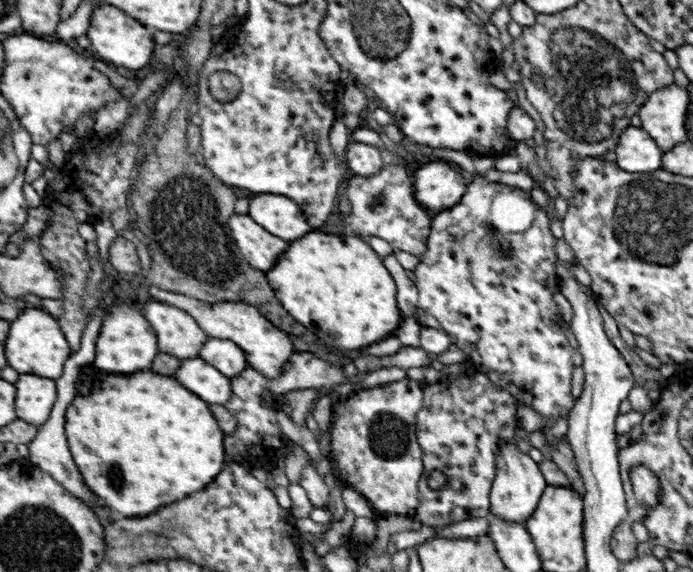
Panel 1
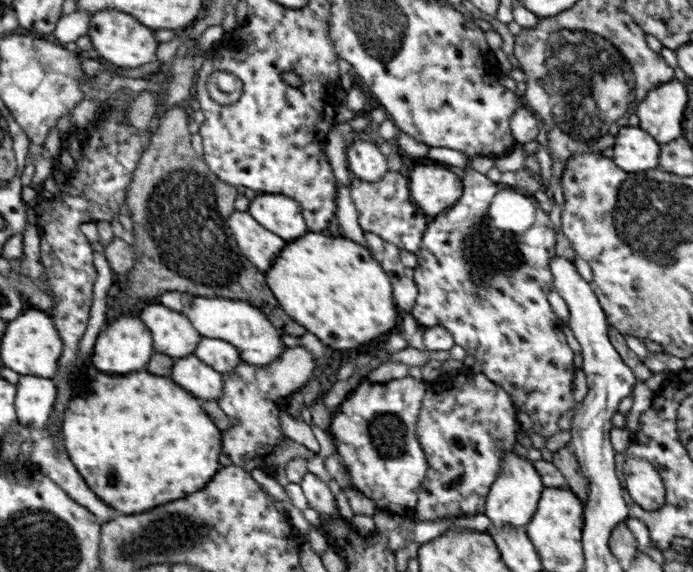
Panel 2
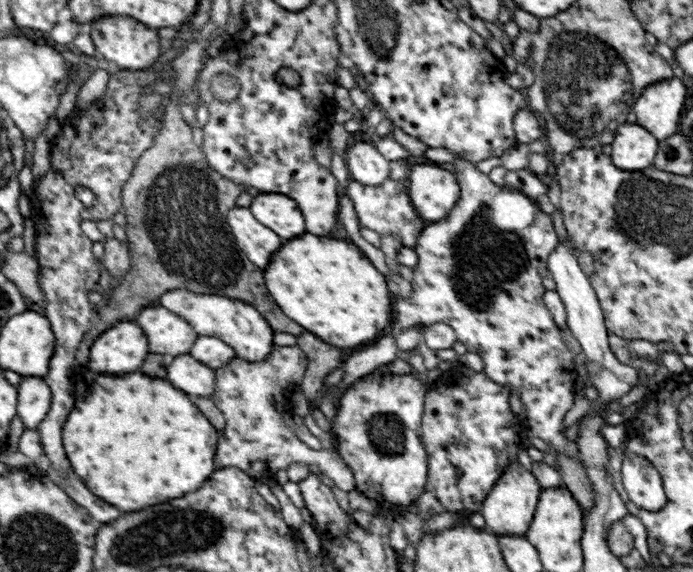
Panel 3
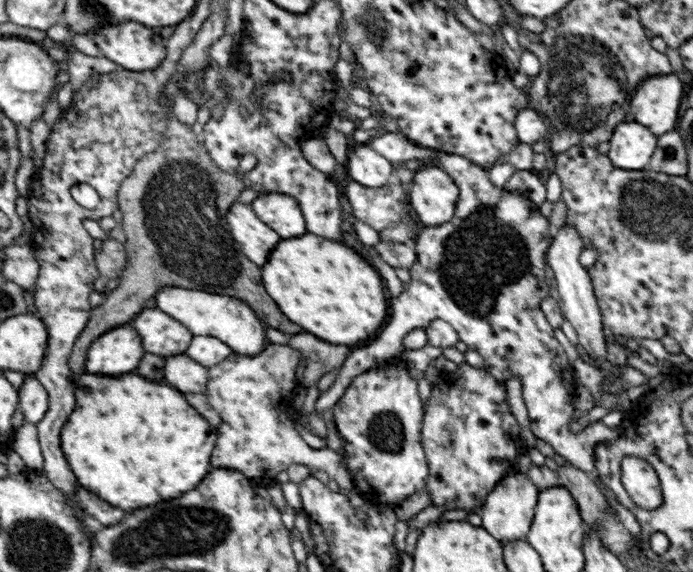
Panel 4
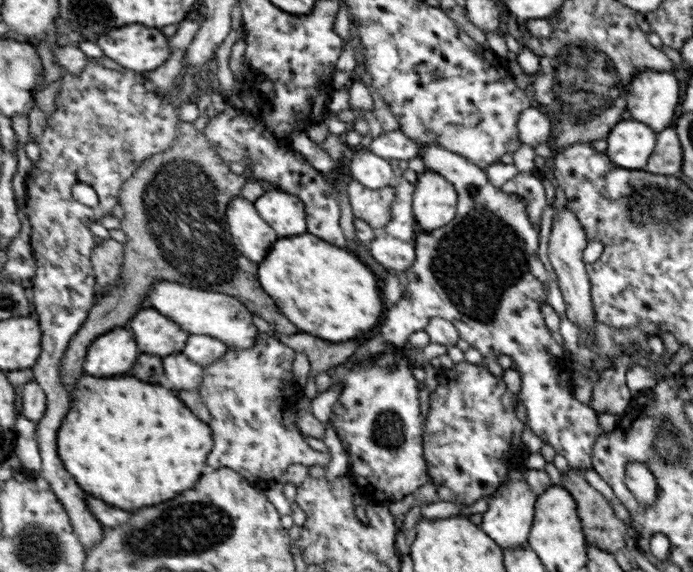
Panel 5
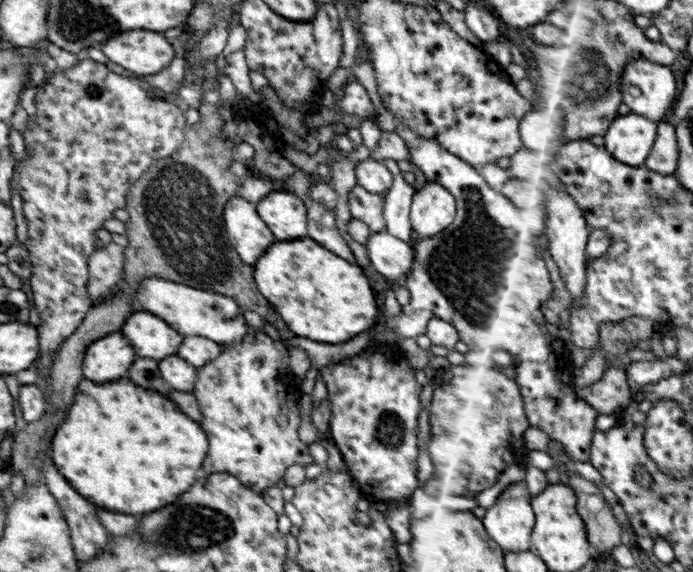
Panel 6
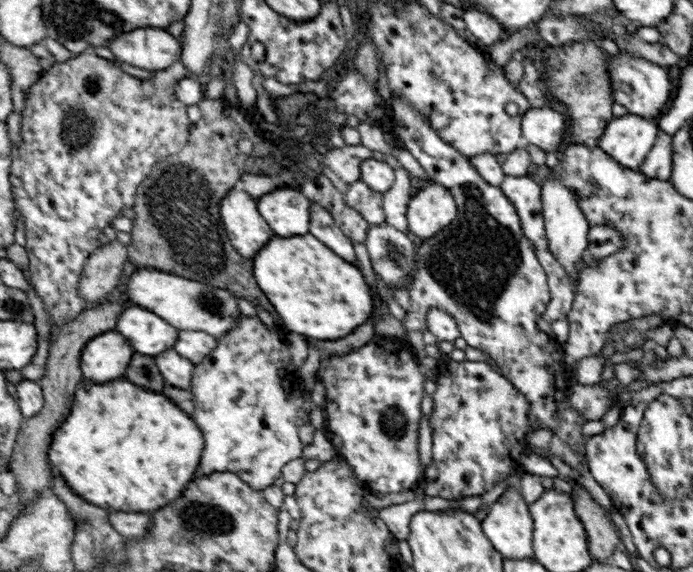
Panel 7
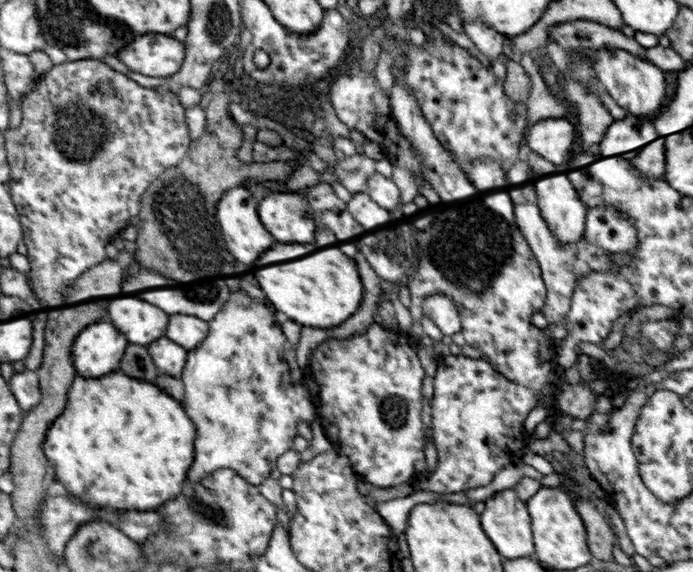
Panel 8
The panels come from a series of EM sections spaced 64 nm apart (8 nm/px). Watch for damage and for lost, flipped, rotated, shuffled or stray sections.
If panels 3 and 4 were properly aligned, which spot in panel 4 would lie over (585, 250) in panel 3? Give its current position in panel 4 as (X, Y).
(585, 250)

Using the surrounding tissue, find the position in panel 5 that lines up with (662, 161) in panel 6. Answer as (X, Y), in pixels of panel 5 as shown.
(661, 164)

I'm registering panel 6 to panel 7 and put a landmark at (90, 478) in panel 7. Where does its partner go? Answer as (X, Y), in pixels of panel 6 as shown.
(89, 481)

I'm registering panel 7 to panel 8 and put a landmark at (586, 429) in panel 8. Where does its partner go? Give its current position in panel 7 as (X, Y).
(587, 433)

